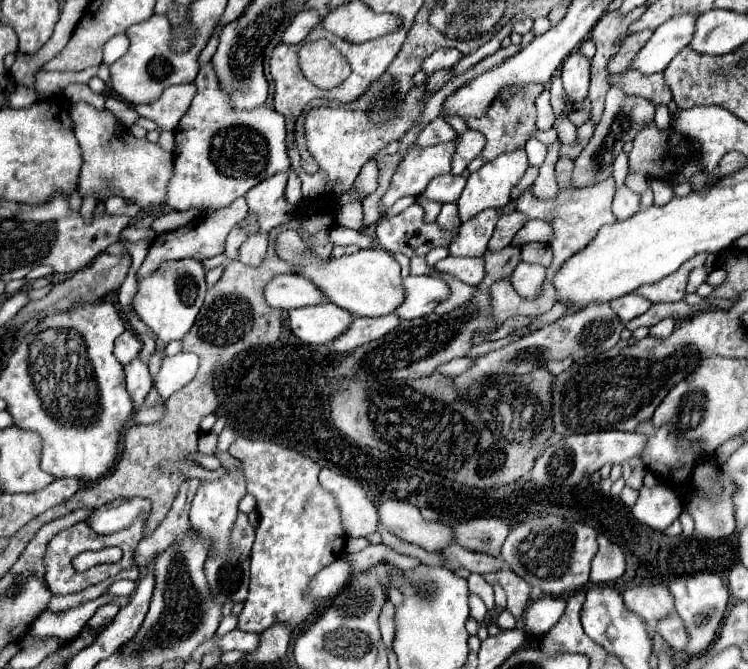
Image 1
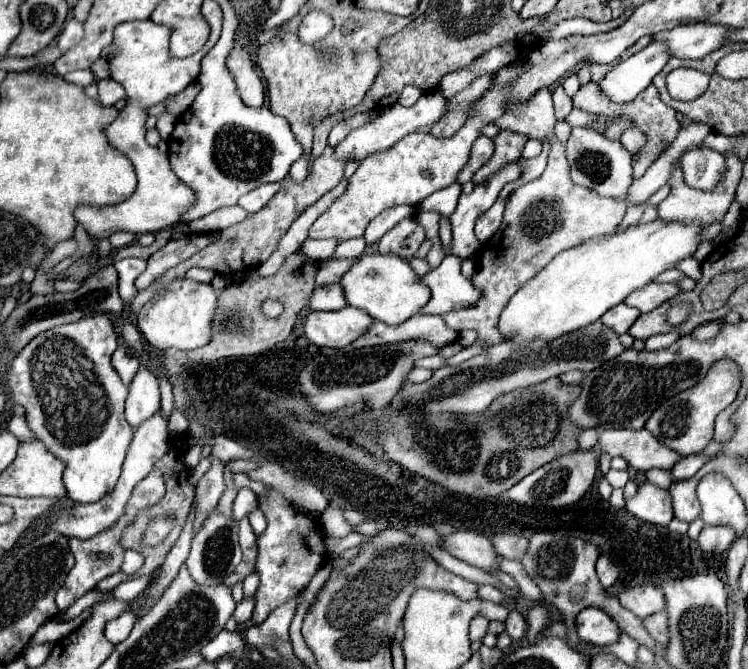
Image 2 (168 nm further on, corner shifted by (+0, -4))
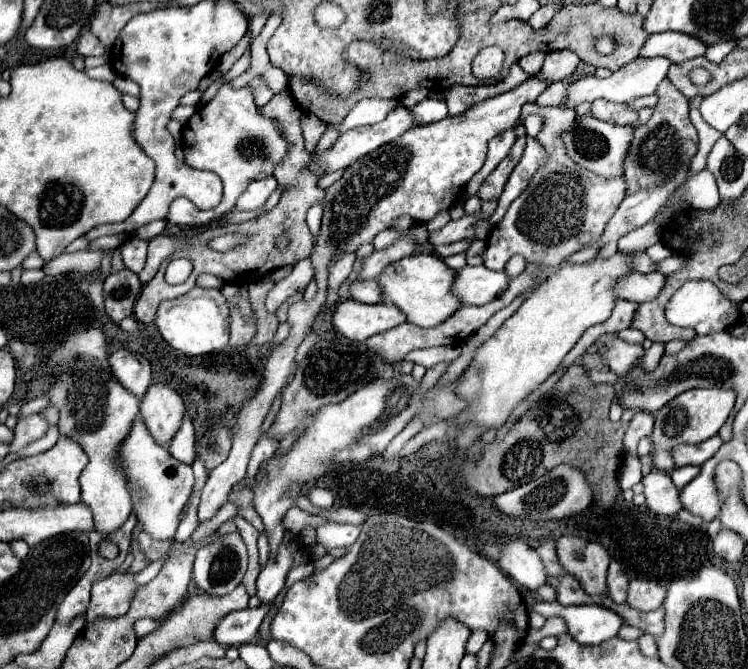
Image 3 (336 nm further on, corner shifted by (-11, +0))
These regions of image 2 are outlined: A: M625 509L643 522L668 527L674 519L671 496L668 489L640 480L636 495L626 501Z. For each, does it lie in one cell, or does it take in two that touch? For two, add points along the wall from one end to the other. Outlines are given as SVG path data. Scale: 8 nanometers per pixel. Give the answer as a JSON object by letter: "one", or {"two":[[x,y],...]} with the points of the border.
{"A":"one"}

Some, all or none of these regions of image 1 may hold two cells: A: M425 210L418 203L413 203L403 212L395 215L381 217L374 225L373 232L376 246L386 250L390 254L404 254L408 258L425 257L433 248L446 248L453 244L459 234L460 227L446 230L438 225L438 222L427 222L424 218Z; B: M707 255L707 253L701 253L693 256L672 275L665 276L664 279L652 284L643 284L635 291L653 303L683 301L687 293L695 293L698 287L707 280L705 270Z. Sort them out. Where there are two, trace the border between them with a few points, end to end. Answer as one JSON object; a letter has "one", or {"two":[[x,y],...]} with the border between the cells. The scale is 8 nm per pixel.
{"A":"one","B":{"two":[[704,267],[696,267],[689,274],[685,287],[687,292]]}}

